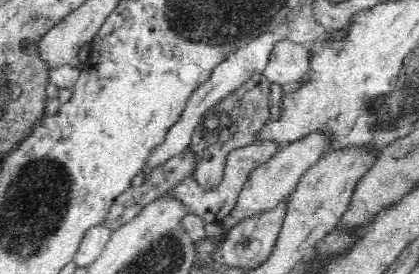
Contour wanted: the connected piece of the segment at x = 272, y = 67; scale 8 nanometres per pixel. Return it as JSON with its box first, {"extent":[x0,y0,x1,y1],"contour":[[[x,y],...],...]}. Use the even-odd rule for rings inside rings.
{"extent":[263,38,308,85],"contour":[[[279,38],[274,41],[268,53],[268,62],[264,65],[263,74],[270,83],[284,85],[292,81],[301,80],[308,70],[308,45],[291,40]]]}

